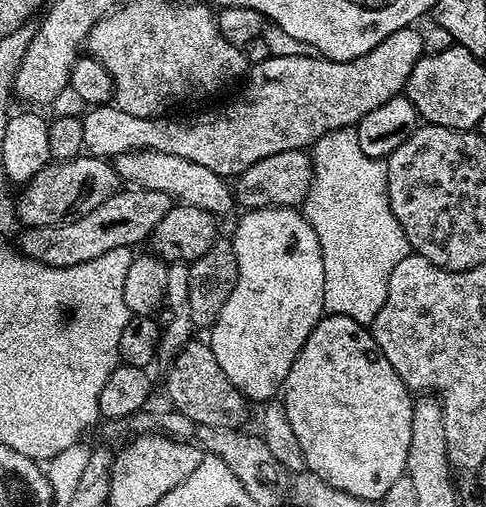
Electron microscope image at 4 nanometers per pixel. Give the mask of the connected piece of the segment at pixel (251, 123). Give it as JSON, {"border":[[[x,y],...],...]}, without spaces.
{"border":[[[405,26],[392,32],[392,36],[384,36],[384,40],[380,40],[380,44],[376,44],[376,48],[372,48],[364,56],[347,62],[310,54],[266,56],[263,62],[258,62],[255,66],[253,63],[249,67],[248,77],[244,82],[246,91],[235,102],[230,102],[211,114],[178,118],[173,122],[170,116],[132,116],[119,110],[114,104],[87,109],[87,114],[82,118],[84,147],[93,157],[107,160],[113,160],[130,150],[159,150],[172,156],[184,156],[184,160],[192,160],[192,164],[204,164],[204,168],[212,168],[212,172],[217,174],[237,176],[256,164],[256,160],[264,160],[276,152],[306,150],[328,132],[357,127],[358,121],[368,112],[372,112],[372,108],[380,108],[384,100],[392,100],[405,91],[408,76],[422,59],[423,53],[421,29]]]}

